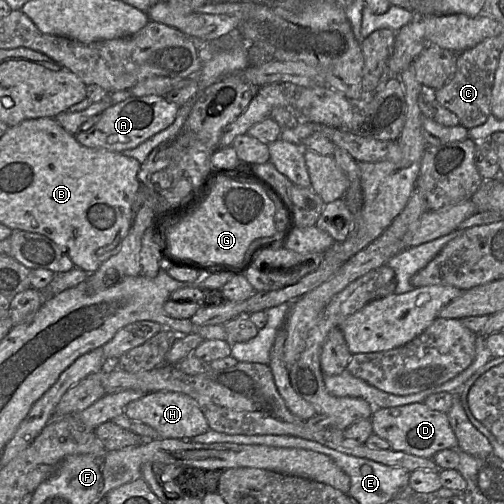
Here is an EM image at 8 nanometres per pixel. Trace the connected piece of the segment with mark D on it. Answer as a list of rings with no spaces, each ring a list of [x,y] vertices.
[[[424,403],[375,409],[370,419],[373,433],[387,440],[391,450],[432,458],[441,450],[457,449],[457,438],[449,424],[447,414],[432,410]]]

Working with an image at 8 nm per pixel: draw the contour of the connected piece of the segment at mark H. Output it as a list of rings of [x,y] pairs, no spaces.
[[[170,391],[149,392],[130,402],[124,412],[128,418],[144,423],[165,439],[188,439],[207,432],[210,428],[198,404],[189,396]]]

